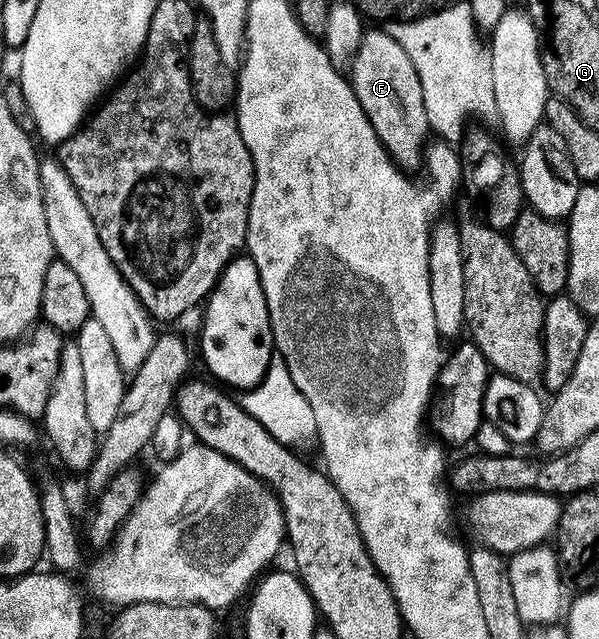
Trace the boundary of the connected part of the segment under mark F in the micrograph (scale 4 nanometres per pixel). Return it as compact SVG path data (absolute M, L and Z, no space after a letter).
M372 28L365 32L359 52L351 58L350 84L366 119L370 119L370 127L374 127L392 160L405 171L419 170L426 153L424 136L430 133L422 83L418 71L414 71L414 63L410 63L410 55L402 51L402 43L394 40L383 28Z

